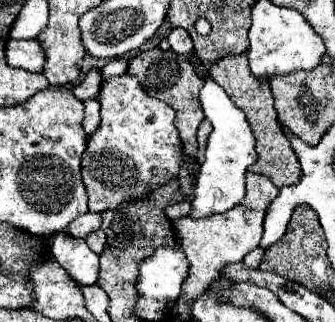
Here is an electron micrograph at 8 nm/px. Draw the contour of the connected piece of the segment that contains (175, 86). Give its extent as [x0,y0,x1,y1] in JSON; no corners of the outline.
[129,48,203,156]

